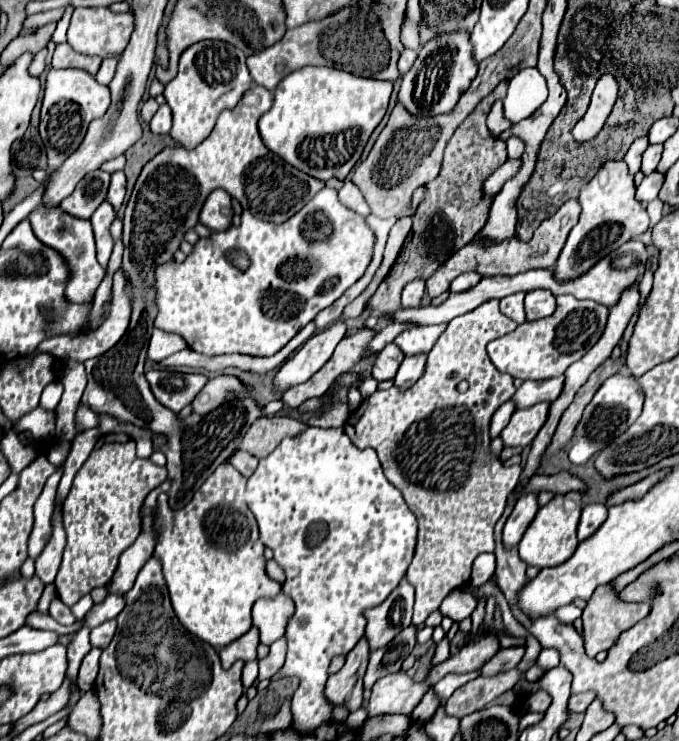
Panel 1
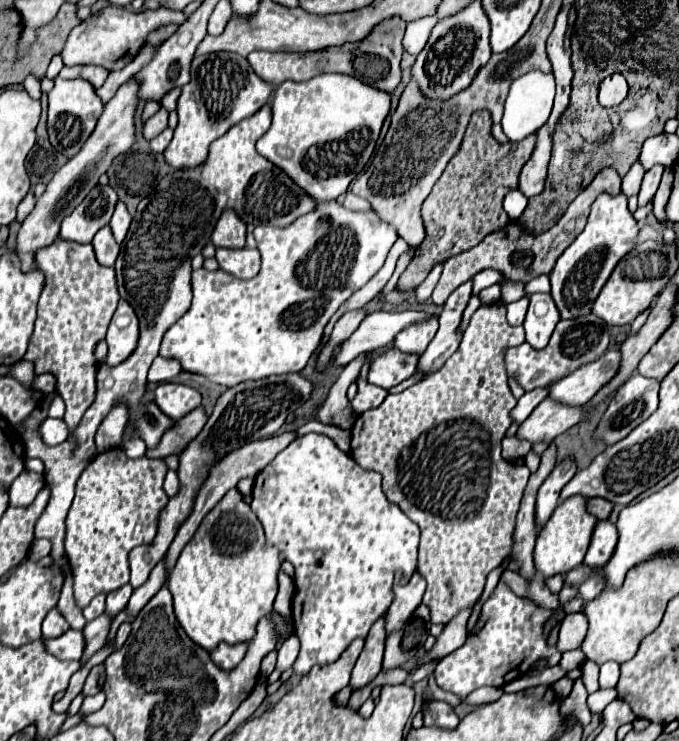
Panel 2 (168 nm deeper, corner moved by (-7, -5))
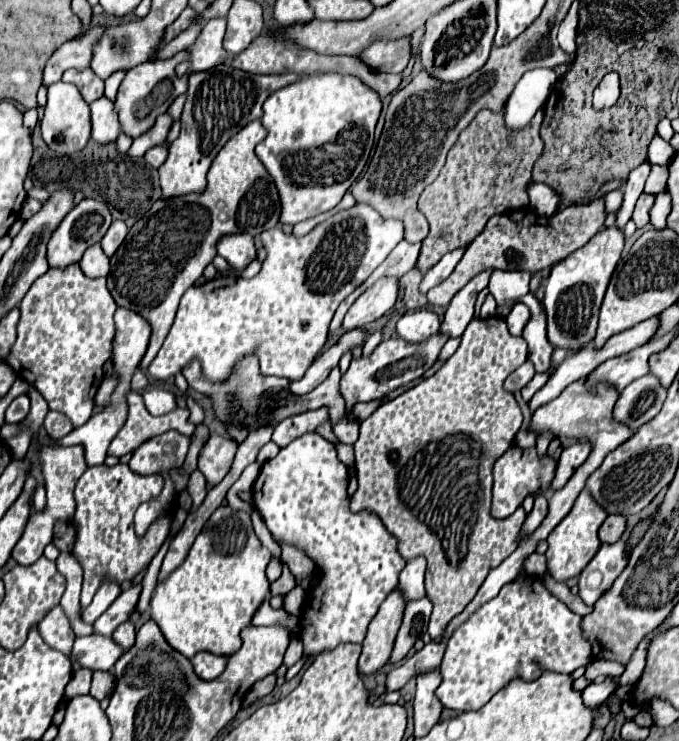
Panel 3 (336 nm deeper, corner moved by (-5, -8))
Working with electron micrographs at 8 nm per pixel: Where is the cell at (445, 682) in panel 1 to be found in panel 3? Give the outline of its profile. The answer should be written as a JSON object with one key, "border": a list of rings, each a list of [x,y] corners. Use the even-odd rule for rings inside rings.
{"border":[[[529,578],[525,582],[509,582],[501,592],[485,602],[467,622],[463,622],[451,636],[445,658],[441,664],[441,684],[437,688],[437,698],[445,708],[453,710],[479,710],[489,698],[503,690],[513,678],[537,680],[543,672],[561,672],[571,674],[579,666],[591,662],[589,642],[581,634],[581,616],[571,612],[559,598],[549,594],[541,580]]]}

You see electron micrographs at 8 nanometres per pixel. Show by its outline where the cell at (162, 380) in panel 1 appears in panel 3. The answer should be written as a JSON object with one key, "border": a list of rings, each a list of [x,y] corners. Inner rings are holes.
{"border":[[[145,390],[143,392],[143,400],[145,400],[145,406],[149,408],[149,412],[153,416],[161,416],[161,414],[167,414],[167,412],[173,412],[177,408],[177,398],[175,394],[167,392],[167,390]]]}

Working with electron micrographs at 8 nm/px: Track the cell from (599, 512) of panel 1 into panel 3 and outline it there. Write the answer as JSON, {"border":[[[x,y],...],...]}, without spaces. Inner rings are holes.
{"border":[[[617,540],[613,544],[601,544],[593,560],[585,566],[579,576],[579,596],[587,606],[593,606],[603,592],[607,592],[613,580],[623,572],[627,564],[625,542]]]}

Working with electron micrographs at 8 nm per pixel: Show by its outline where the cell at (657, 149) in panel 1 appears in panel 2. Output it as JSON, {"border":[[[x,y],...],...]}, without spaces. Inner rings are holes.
{"border":[[[655,165],[655,169],[649,169],[649,171],[645,173],[643,183],[641,183],[641,191],[639,191],[639,207],[647,205],[647,203],[653,199],[655,191],[657,191],[657,187],[659,187],[661,175],[663,175],[663,165]]]}

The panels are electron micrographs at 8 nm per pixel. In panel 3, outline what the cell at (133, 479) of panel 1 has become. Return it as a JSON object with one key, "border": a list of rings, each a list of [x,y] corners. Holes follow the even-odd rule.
{"border":[[[127,464],[91,466],[79,478],[74,490],[77,512],[73,516],[77,536],[71,554],[83,568],[81,608],[91,604],[97,588],[103,584],[105,578],[117,584],[131,582],[137,574],[141,574],[149,566],[151,558],[159,552],[171,528],[171,514],[163,512],[141,538],[135,532],[133,514],[141,502],[155,500],[161,494],[163,484],[165,480],[161,474],[143,476],[133,472]]]}

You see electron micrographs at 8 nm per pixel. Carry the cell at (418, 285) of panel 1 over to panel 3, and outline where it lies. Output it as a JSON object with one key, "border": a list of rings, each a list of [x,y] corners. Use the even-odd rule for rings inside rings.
{"border":[[[453,250],[453,252],[449,252],[449,254],[445,254],[425,276],[423,276],[423,282],[421,282],[421,286],[419,286],[419,290],[423,292],[423,294],[427,294],[433,286],[437,286],[437,284],[441,284],[451,272],[453,272],[453,268],[457,266],[457,262],[461,260],[461,256],[463,256],[463,252],[465,250]]]}

